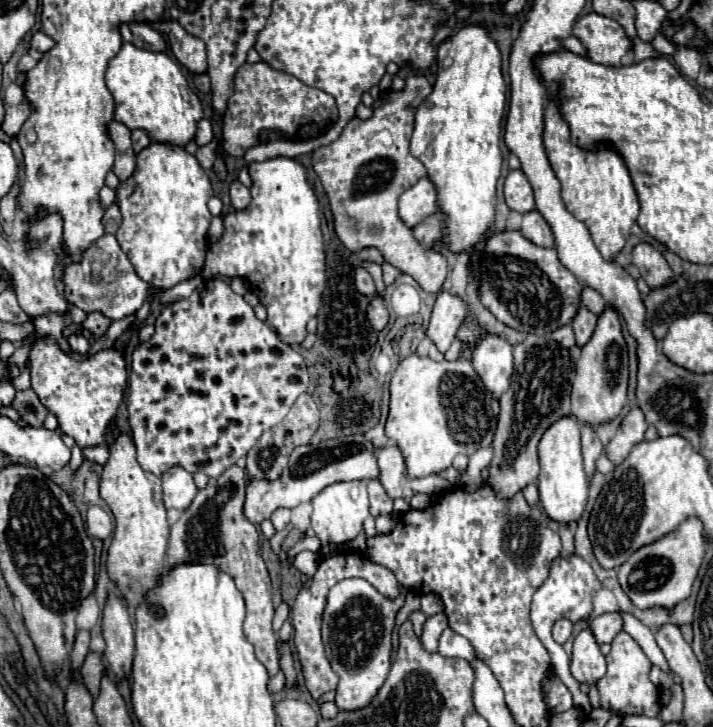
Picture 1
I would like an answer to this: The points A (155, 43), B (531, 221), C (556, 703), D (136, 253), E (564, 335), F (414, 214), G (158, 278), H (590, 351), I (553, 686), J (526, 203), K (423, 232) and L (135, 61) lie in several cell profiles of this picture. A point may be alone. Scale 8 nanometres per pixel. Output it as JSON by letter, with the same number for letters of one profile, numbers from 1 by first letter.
{"A":1,"B":2,"C":3,"D":4,"E":5,"F":6,"G":4,"H":7,"I":3,"J":8,"K":9,"L":10}

